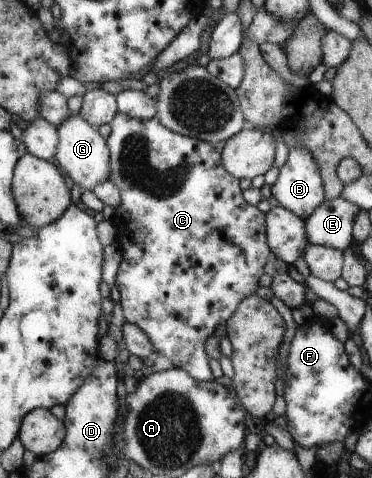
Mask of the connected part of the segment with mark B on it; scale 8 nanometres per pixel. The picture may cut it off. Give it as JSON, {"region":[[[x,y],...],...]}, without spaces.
{"region":[[[291,148],[277,181],[270,186],[280,206],[306,219],[326,200],[320,169],[308,149]]]}

